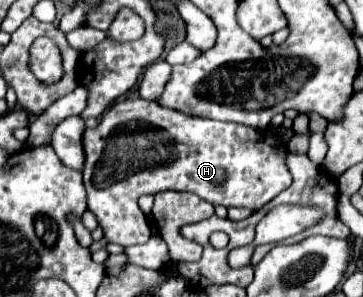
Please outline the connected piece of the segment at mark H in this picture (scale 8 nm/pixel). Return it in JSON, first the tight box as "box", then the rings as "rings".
{"box":[82,97,290,247],"rings":[[[142,97],[116,101],[108,111],[104,111],[94,129],[84,131],[82,147],[82,175],[88,193],[88,211],[96,215],[98,225],[104,231],[104,239],[120,247],[146,243],[150,239],[150,223],[146,215],[138,210],[138,197],[144,193],[176,189],[196,193],[212,205],[248,207],[250,211],[258,211],[290,185],[290,173],[286,167],[288,149],[278,133],[166,111],[166,107]]]}

